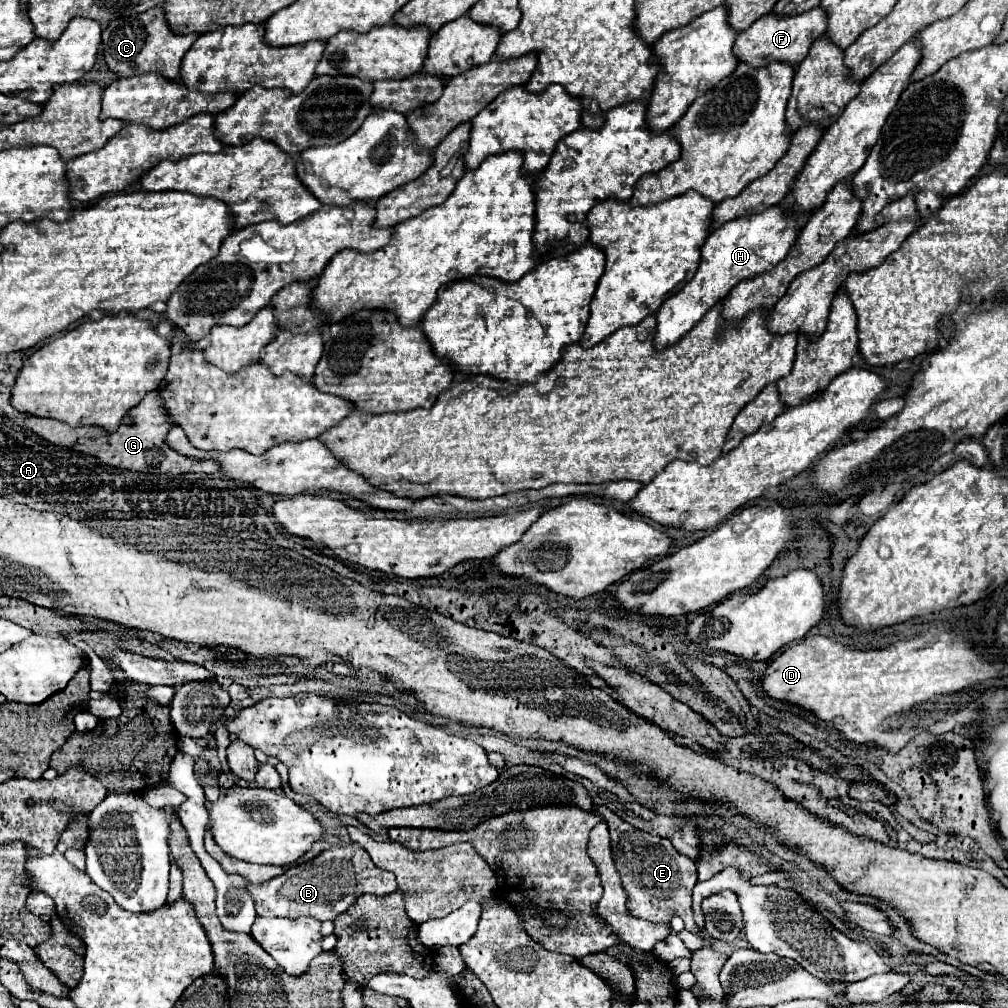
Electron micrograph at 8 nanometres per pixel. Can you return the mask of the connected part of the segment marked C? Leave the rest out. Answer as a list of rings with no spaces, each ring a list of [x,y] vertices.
[[[156,6],[144,14],[134,14],[128,18],[118,18],[106,26],[102,32],[102,48],[104,60],[108,68],[118,74],[120,78],[138,76],[142,72],[160,72],[166,80],[178,80],[180,64],[184,54],[190,50],[198,34],[178,36],[168,30],[168,22],[164,18],[164,8]]]

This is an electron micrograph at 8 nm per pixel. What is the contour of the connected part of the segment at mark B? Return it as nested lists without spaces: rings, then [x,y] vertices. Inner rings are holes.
[[[342,844],[332,846],[330,850],[322,852],[312,862],[290,866],[282,876],[272,878],[270,882],[248,886],[246,892],[254,900],[254,908],[258,916],[282,916],[282,918],[300,918],[300,916],[312,916],[318,922],[334,920],[338,914],[350,908],[350,904],[360,894],[376,894],[386,896],[398,890],[396,878],[392,872],[378,870],[366,850],[358,844]]]

